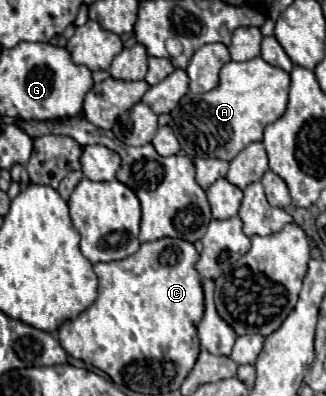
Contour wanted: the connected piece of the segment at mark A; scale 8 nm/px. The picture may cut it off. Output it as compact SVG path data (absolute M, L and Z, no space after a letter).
M261 57L243 61L243 63L229 61L223 65L223 69L219 73L219 85L213 91L203 93L203 95L187 93L179 101L179 105L171 111L169 127L175 131L179 145L181 145L181 151L187 157L191 157L191 159L215 157L215 159L231 161L249 143L263 139L265 125L273 123L275 119L279 119L283 115L283 111L287 107L287 95L289 95L289 73L285 73L283 69L277 69L269 63L265 63Z

